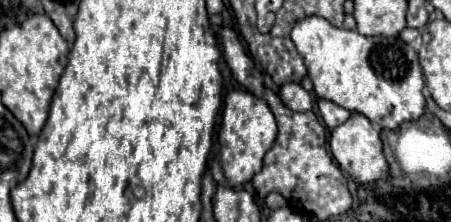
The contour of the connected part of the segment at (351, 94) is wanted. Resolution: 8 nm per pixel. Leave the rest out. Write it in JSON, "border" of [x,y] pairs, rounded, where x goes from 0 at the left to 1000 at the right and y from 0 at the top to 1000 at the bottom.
{"border":[[[710,72],[661,90],[643,162],[674,261],[705,441],[732,450],[780,514],[803,514],[825,559],[860,586],[940,514],[940,342],[927,243],[882,162],[803,162],[789,135],[745,126]]]}

